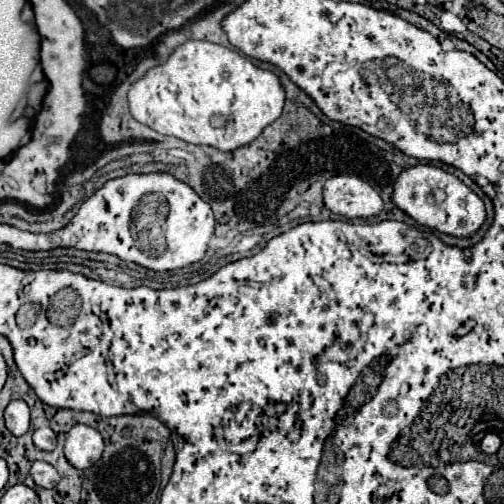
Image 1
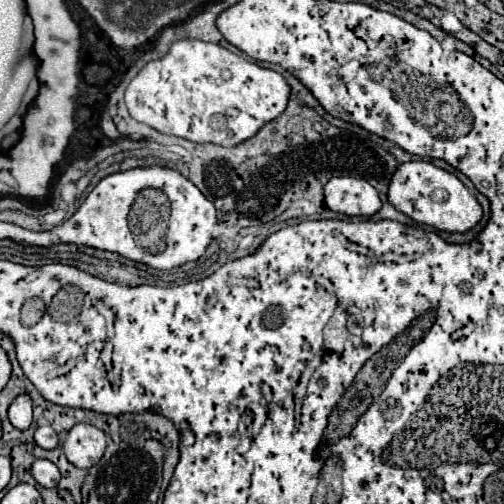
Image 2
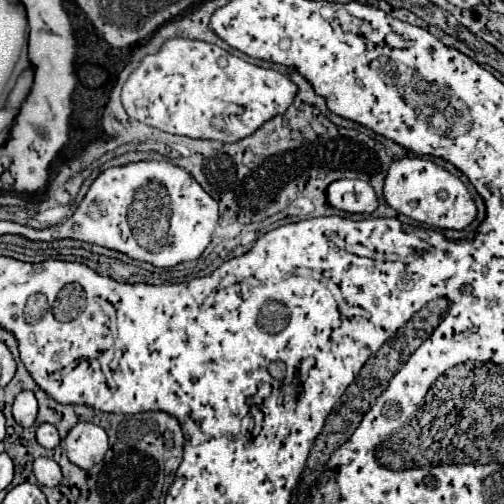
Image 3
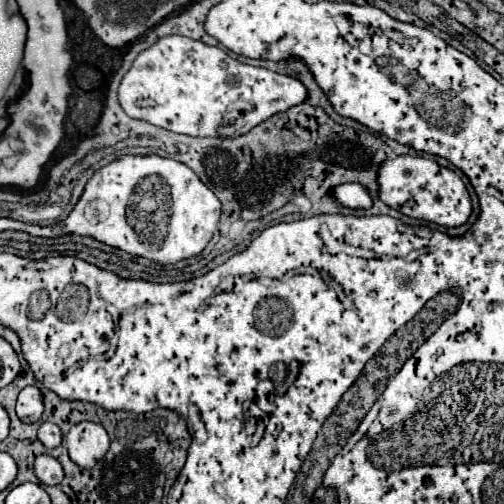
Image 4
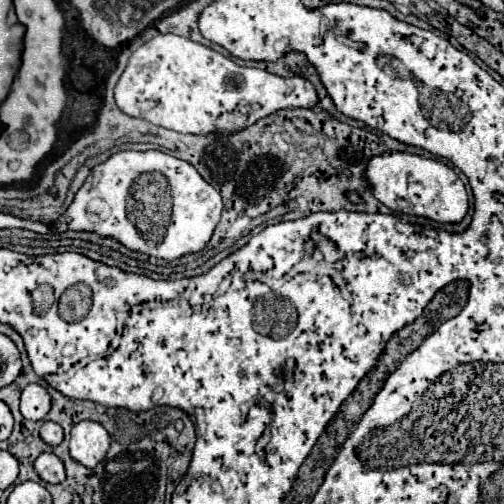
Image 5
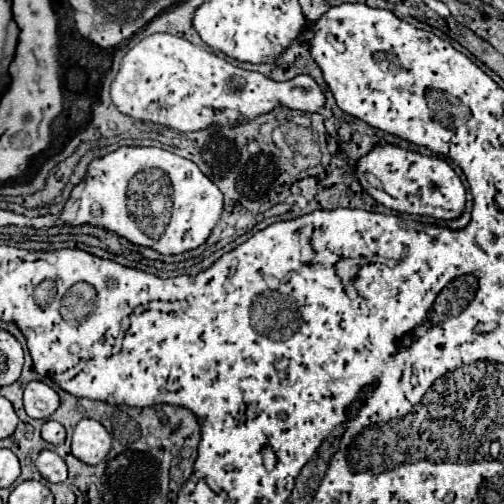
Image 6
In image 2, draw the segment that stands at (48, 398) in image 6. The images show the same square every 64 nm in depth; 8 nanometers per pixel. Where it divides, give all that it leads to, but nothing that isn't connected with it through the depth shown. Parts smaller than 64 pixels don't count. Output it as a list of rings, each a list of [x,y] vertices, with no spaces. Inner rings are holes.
[[[28,394],[16,396],[16,400],[8,408],[8,418],[18,430],[28,430],[32,424],[32,398]]]

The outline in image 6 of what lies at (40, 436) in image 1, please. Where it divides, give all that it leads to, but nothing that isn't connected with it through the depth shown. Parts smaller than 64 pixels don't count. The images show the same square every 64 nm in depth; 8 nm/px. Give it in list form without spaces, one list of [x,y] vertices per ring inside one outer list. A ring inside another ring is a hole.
[[[46,420],[44,426],[42,426],[42,438],[46,442],[52,442],[52,444],[64,444],[66,440],[66,430],[60,422],[54,422],[54,420]]]

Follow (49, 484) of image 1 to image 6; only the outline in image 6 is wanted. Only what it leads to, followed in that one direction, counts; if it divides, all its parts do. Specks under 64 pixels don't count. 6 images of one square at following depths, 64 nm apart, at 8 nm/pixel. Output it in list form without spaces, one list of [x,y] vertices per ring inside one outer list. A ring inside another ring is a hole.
[[[42,450],[36,458],[36,468],[48,482],[64,482],[68,478],[66,462],[54,450]]]

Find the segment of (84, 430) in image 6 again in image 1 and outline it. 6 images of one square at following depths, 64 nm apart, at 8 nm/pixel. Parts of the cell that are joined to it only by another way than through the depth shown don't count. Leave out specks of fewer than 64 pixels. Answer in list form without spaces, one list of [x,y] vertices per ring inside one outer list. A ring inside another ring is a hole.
[[[76,424],[68,432],[64,454],[72,466],[80,470],[90,468],[102,458],[102,452],[104,452],[104,438],[100,436],[100,432],[96,432],[96,428],[86,424]]]

